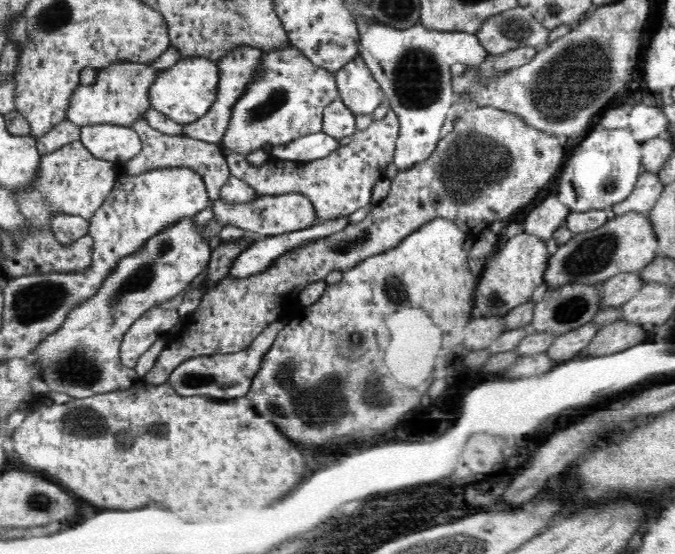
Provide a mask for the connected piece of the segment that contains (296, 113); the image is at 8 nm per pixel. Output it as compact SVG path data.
M292 45L264 52L258 71L257 79L246 86L231 110L228 128L219 143L222 152L234 151L247 156L253 150L288 145L293 140L320 132L324 109L339 98L335 73L316 66Z

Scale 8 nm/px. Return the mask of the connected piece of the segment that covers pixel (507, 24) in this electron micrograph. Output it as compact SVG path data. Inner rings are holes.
M518 5L488 18L475 35L490 55L499 55L526 45L532 46L532 42L536 42L534 46L538 49L542 40L534 40L532 34L538 32L540 24L534 24L534 30L532 22L536 22L534 14Z

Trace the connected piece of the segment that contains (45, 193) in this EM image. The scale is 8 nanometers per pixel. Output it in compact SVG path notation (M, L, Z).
M78 140L42 155L34 182L27 189L12 193L31 230L51 230L50 220L54 214L71 214L89 221L120 174L120 166L109 159L94 157Z

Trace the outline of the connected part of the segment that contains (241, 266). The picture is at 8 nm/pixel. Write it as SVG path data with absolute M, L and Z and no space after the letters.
M347 215L318 222L299 231L254 241L236 257L229 274L234 278L246 278L252 274L258 274L266 270L276 258L280 258L282 254L286 254L289 250L304 246L310 240L329 237L330 234L344 230L345 226L348 225Z

